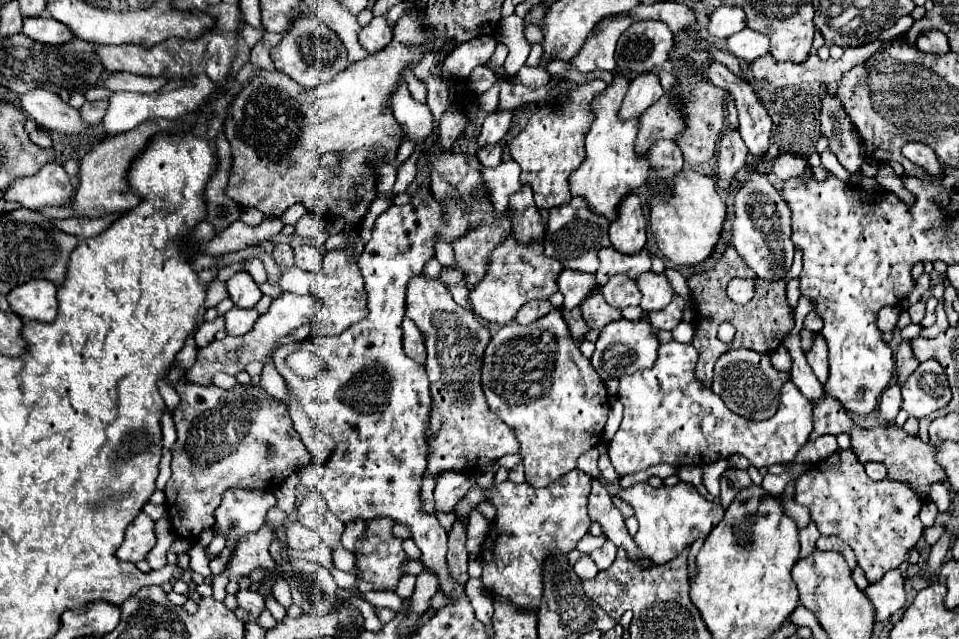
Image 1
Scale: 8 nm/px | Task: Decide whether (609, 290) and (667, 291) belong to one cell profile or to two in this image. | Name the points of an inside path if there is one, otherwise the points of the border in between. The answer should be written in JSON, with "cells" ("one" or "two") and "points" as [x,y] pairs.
{"cells":"two","points":[[635,279],[637,288],[639,288],[640,293],[642,294],[640,305]]}

